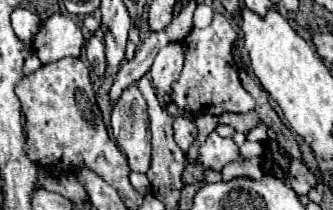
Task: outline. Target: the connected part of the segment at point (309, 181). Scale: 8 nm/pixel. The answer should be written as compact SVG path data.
M291 160L289 184L297 194L307 194L313 186L317 186L317 178L301 160Z

